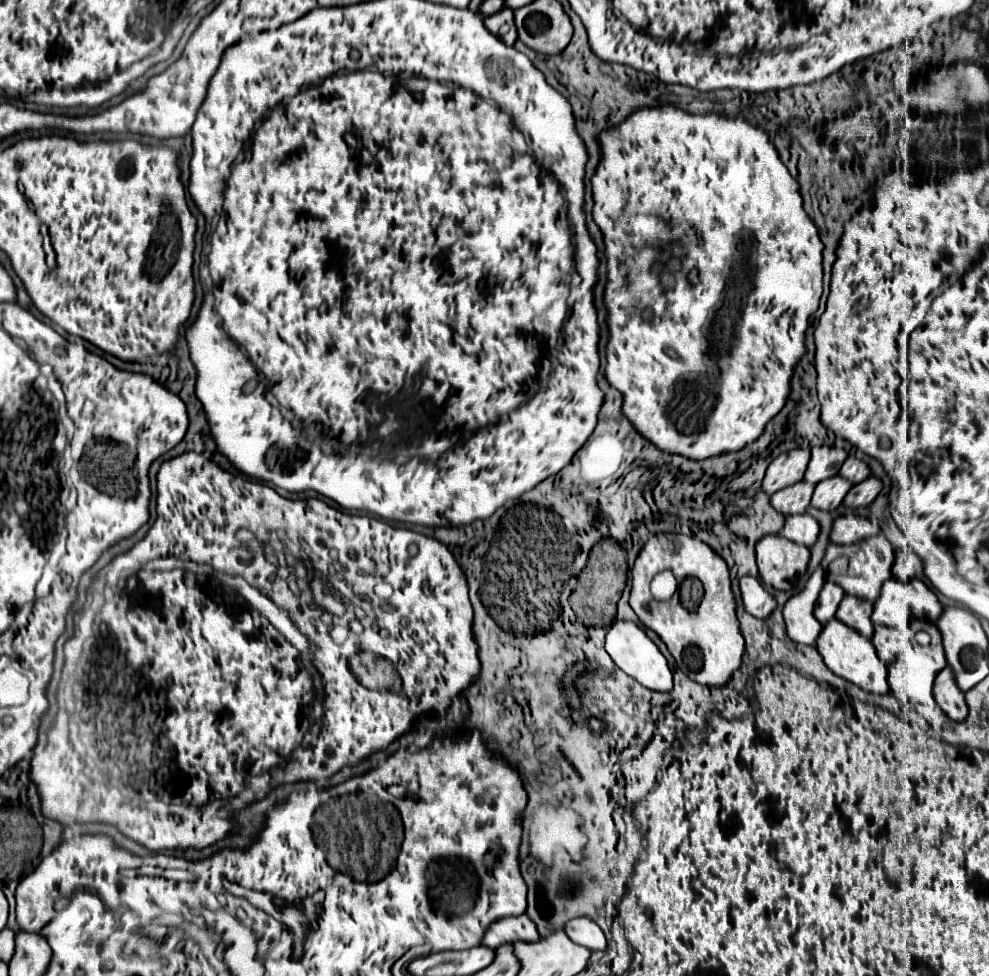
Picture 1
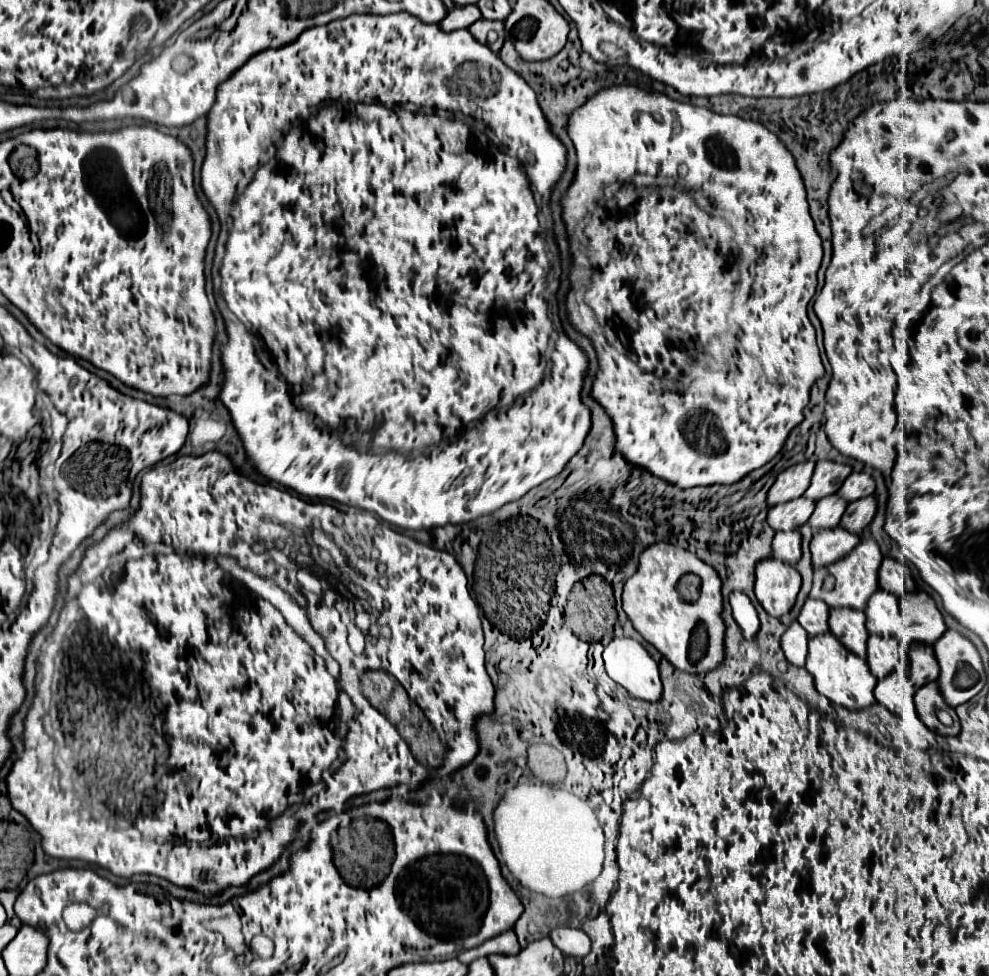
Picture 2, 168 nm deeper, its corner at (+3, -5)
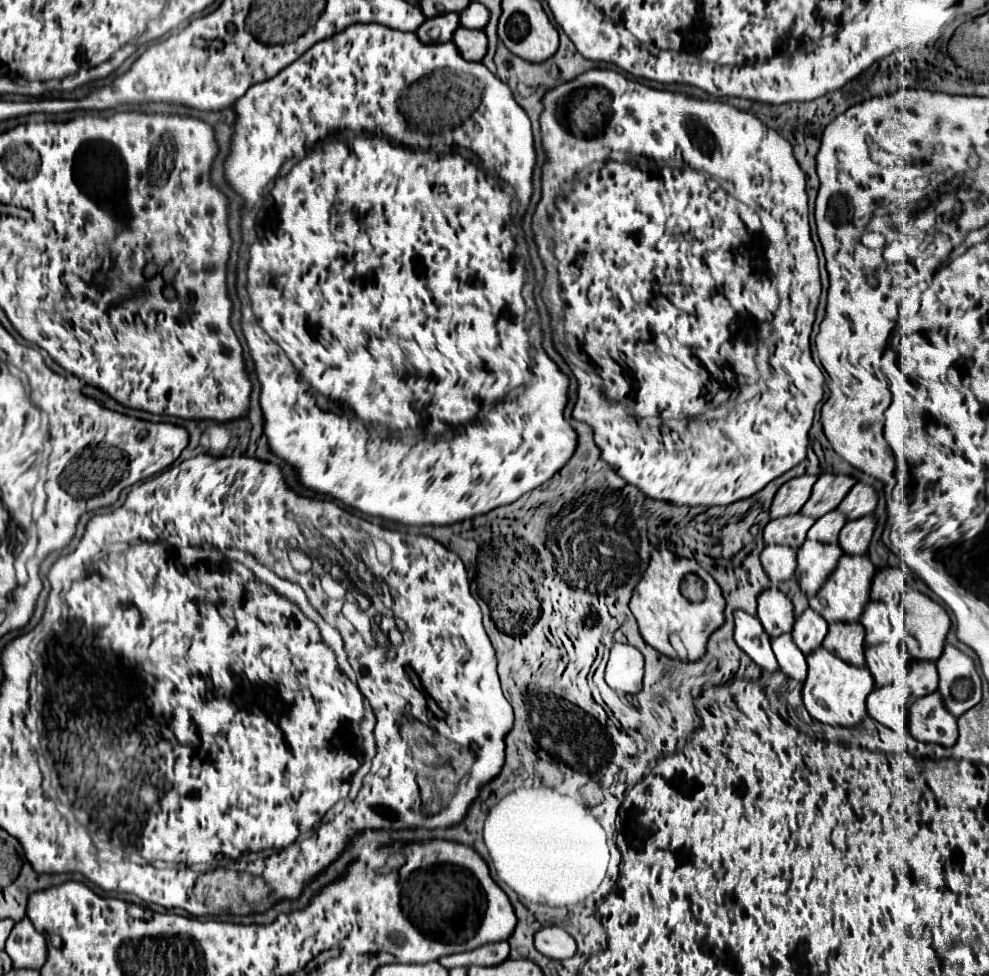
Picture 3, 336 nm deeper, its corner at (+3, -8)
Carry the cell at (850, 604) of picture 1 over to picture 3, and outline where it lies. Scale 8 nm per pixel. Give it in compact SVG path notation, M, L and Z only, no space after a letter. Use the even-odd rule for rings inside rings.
M830 623L822 645L846 663L864 667L864 637L860 623Z

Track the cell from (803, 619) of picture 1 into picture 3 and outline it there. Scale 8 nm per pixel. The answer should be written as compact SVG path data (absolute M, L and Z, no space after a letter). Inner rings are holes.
M790 633L774 639L772 641L772 649L774 649L774 655L778 659L780 669L788 677L798 679L798 681L806 679L806 659L804 659L802 651L796 647L796 643L794 643Z

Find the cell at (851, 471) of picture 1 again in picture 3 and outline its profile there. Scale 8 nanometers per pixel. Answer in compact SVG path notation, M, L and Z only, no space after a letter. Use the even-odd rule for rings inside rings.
M856 483L842 499L838 509L846 515L846 519L858 519L862 515L872 515L876 503L878 503L876 491L866 483Z

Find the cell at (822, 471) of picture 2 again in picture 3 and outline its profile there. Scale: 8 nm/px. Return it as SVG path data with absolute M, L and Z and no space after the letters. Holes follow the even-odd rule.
M822 473L818 477L818 481L814 483L810 499L802 507L802 513L810 515L814 519L826 515L828 511L838 507L838 503L844 499L844 495L852 489L854 483L856 483L856 479L850 475Z

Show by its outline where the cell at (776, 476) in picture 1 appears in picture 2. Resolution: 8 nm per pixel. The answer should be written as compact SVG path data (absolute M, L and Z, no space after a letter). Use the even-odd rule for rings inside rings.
M802 462L780 472L774 486L768 492L768 506L776 506L800 498L810 486L812 470L814 470L814 462Z

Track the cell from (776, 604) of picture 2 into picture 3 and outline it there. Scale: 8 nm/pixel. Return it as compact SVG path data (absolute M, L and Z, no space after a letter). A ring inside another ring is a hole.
M770 587L762 595L758 595L758 619L762 621L766 633L774 639L782 633L792 631L794 605L786 593Z

